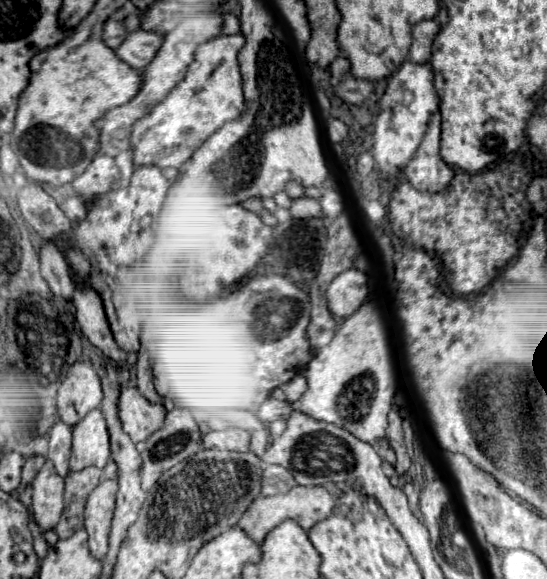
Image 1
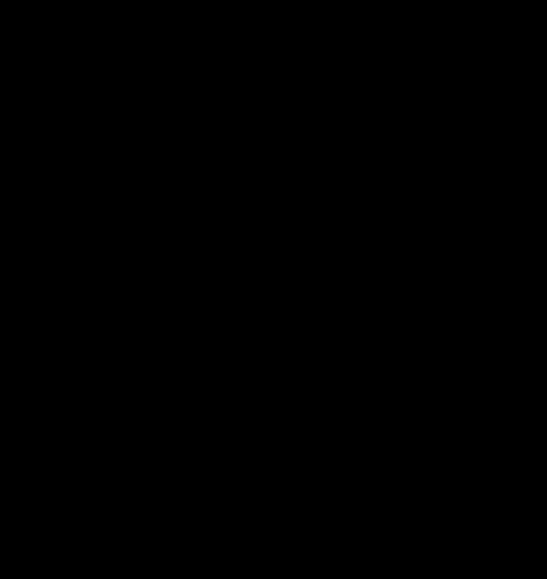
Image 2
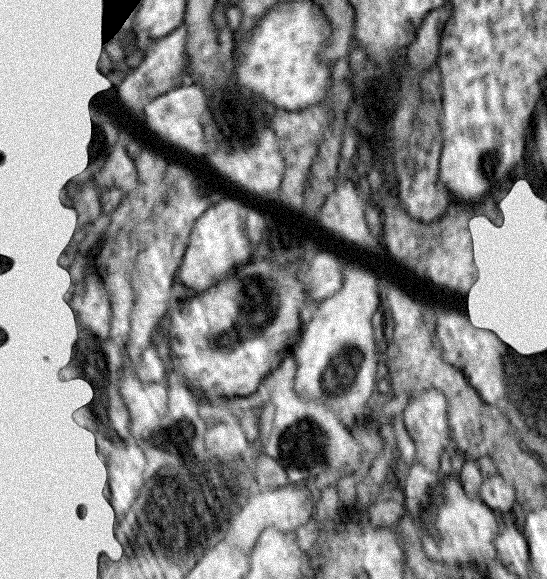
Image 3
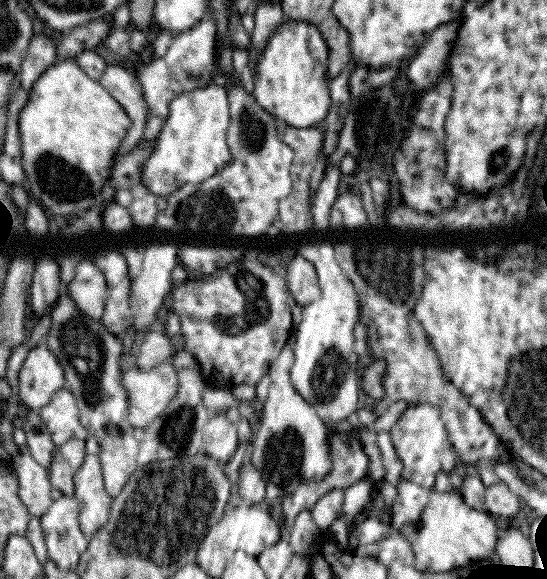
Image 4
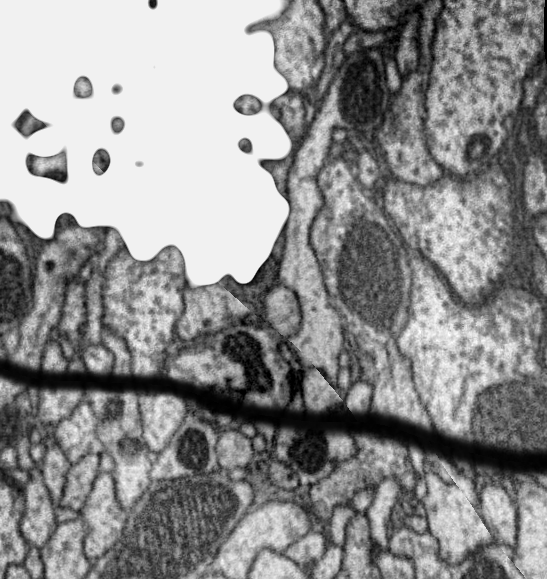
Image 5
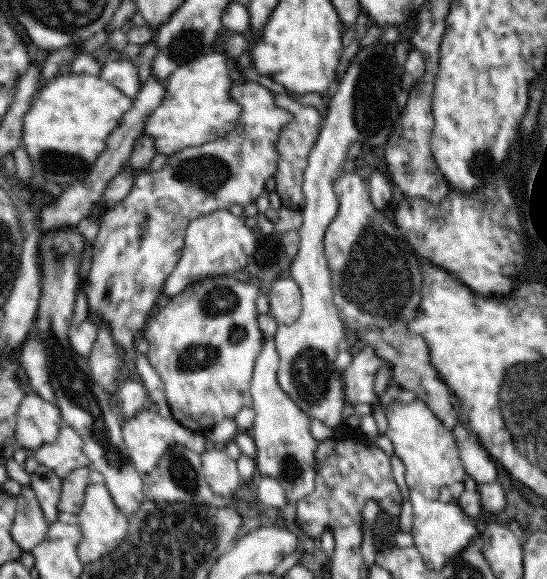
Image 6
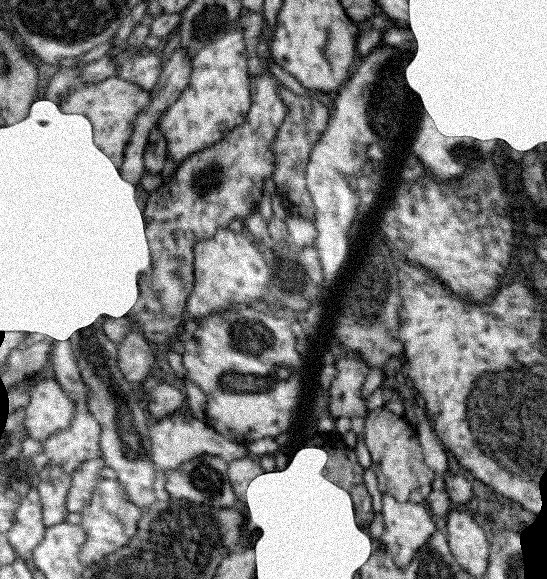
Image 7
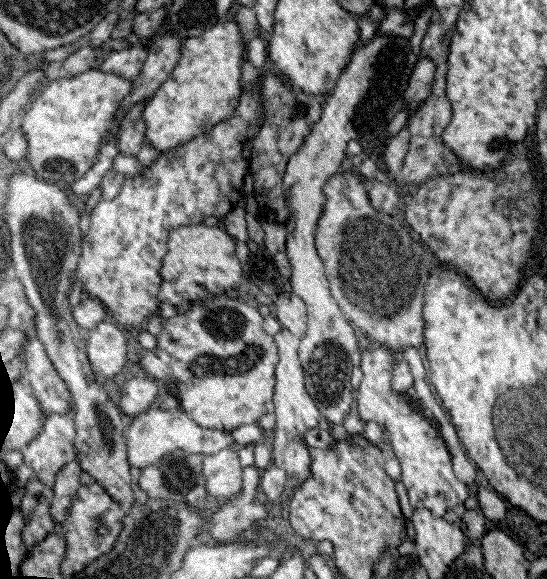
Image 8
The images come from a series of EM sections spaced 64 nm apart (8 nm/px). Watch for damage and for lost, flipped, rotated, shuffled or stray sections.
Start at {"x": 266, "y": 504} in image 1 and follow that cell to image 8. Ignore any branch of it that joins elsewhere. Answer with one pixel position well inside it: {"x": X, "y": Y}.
{"x": 206, "y": 569}

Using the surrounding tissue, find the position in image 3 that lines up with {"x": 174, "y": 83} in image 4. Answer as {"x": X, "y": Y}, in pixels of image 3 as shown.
{"x": 150, "y": 89}

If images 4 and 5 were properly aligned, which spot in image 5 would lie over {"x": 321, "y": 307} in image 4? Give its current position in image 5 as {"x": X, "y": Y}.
{"x": 304, "y": 334}

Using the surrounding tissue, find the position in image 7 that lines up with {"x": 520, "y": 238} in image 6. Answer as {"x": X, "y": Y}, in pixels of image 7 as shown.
{"x": 509, "y": 233}

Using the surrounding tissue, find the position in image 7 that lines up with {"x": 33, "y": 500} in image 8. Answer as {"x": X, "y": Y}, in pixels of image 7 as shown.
{"x": 50, "y": 490}

